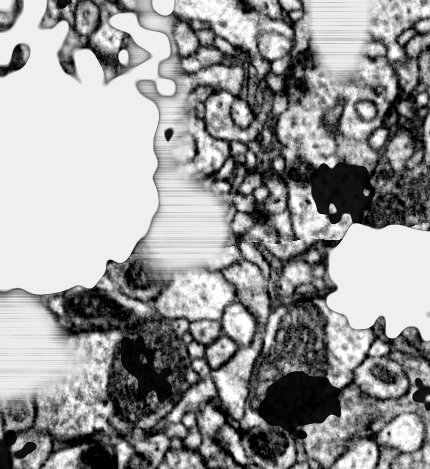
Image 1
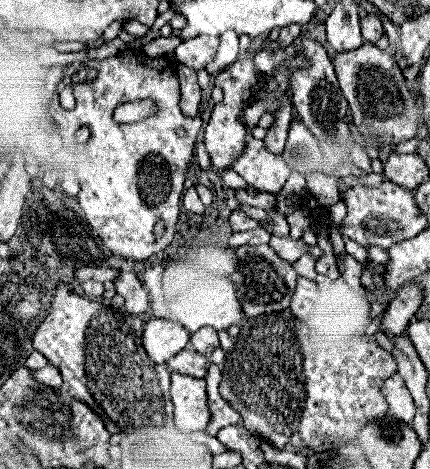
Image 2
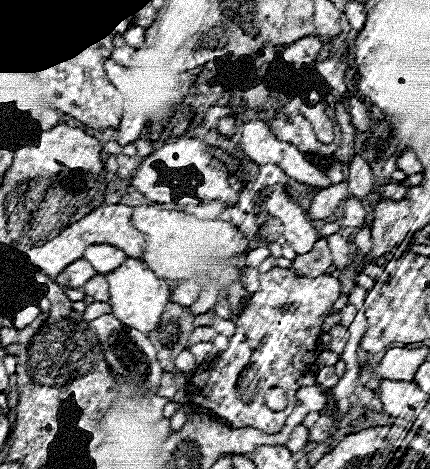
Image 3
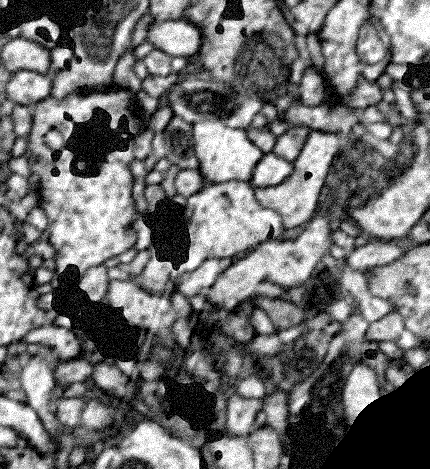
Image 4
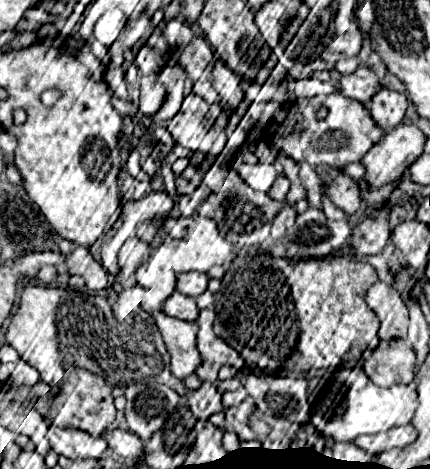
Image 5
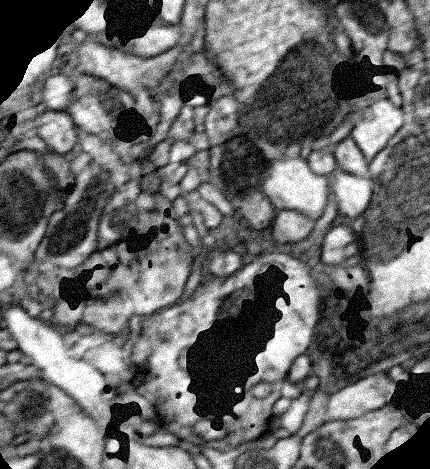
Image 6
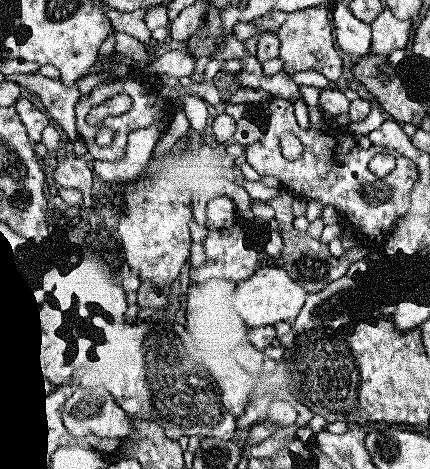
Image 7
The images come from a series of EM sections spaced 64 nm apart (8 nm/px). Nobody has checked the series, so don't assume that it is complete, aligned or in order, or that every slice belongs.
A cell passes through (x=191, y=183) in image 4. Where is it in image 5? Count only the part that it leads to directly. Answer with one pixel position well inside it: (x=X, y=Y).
(x=187, y=206)

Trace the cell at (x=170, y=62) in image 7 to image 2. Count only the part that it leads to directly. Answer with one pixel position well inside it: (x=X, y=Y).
(x=197, y=53)

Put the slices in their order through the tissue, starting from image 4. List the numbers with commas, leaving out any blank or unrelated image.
4, 3, 7, 1, 5, 2, 6

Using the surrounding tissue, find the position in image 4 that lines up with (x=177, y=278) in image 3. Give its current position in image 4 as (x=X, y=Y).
(x=203, y=191)

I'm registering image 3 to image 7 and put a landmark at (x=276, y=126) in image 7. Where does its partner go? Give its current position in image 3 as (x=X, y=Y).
(x=308, y=292)

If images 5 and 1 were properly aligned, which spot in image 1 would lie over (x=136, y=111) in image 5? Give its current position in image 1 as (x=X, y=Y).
(x=253, y=128)

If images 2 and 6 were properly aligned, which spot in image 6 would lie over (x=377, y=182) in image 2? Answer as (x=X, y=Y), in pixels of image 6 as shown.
(x=87, y=144)

